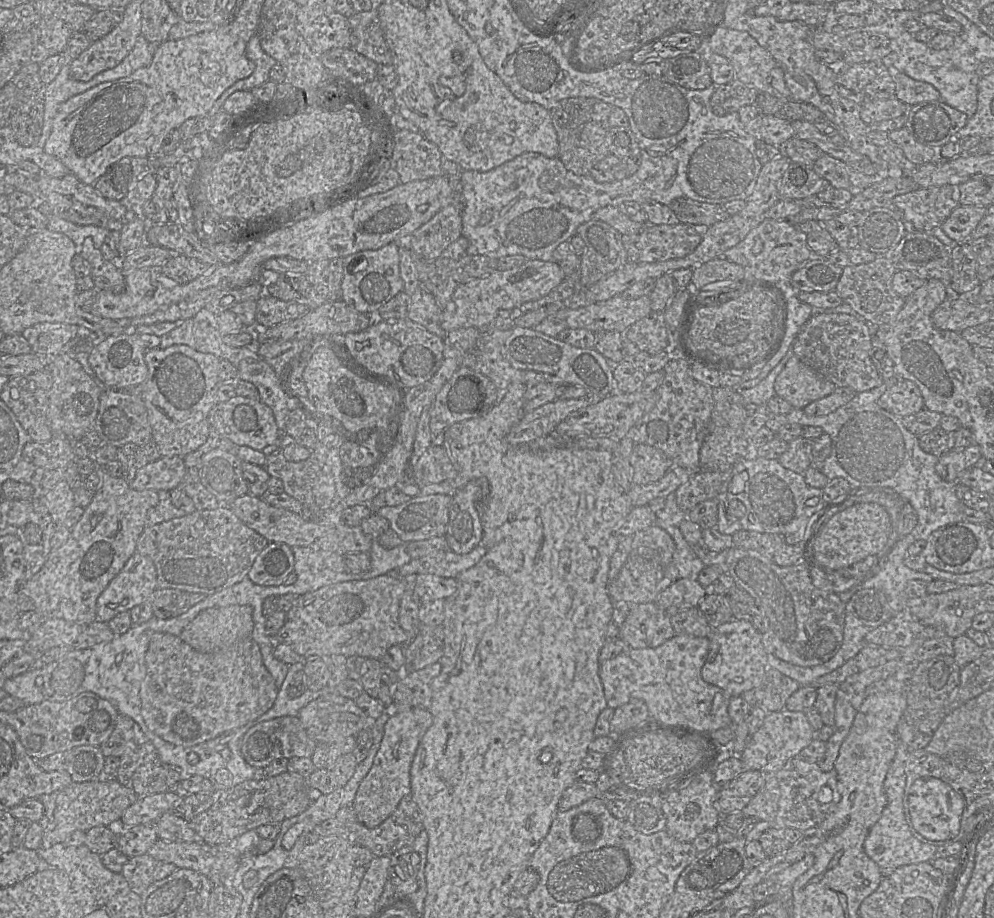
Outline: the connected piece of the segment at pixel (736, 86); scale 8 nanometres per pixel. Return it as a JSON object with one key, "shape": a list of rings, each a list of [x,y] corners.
{"shape":[[[735,78],[725,84],[714,86],[710,107],[717,114],[737,112],[743,105],[754,104],[758,93]]]}

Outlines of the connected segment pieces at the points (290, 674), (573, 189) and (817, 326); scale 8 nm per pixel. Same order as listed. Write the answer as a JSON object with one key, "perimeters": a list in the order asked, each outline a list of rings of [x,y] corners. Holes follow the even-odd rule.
{"perimeters":[[[[287,665],[286,676],[281,683],[277,686],[277,697],[270,709],[260,716],[258,719],[250,723],[249,725],[243,727],[245,728],[254,728],[259,724],[262,724],[265,721],[274,719],[274,718],[283,718],[283,717],[297,717],[298,713],[302,708],[308,704],[319,700],[321,698],[330,695],[327,691],[309,691],[305,690],[305,693],[296,698],[290,698],[286,694],[286,690],[291,684],[293,677],[299,673],[300,665]]],[[[524,153],[508,163],[501,165],[500,167],[496,167],[494,169],[490,169],[488,171],[464,171],[458,169],[458,184],[457,184],[457,193],[454,194],[452,206],[454,207],[455,211],[457,212],[460,221],[461,221],[461,235],[462,241],[466,244],[466,255],[478,255],[493,259],[497,262],[503,262],[507,259],[513,257],[523,257],[527,260],[527,262],[551,262],[553,261],[553,253],[554,250],[561,244],[567,243],[568,240],[573,237],[578,230],[578,228],[584,224],[585,222],[592,219],[594,214],[604,208],[617,208],[619,205],[627,202],[638,202],[643,203],[648,200],[657,201],[667,207],[670,207],[672,204],[672,200],[669,201],[659,196],[655,195],[651,190],[653,189],[654,182],[652,181],[651,175],[647,178],[646,176],[647,171],[645,169],[642,175],[633,183],[627,183],[625,185],[615,185],[616,183],[611,183],[608,186],[605,186],[602,183],[599,183],[594,177],[593,174],[587,175],[577,175],[569,171],[560,161],[558,157],[549,157],[537,153]],[[591,182],[596,183],[597,186],[602,187],[610,187],[606,189],[606,191],[599,191],[594,189],[591,190]]],[[[813,315],[803,324],[791,346],[791,357],[834,384],[864,394],[885,382],[872,346],[872,326],[857,315]]]]}

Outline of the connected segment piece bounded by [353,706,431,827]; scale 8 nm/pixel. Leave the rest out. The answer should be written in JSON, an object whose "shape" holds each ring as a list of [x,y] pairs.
{"shape":[[[427,706],[389,709],[381,745],[368,773],[363,778],[353,803],[362,824],[376,827],[383,824],[396,810],[401,800],[410,794],[412,760],[418,743],[431,720]]]}

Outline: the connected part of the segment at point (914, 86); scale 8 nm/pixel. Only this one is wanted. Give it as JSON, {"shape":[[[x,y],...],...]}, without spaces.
{"shape":[[[895,73],[895,98],[908,106],[920,105],[939,99],[931,85],[903,73]]]}

